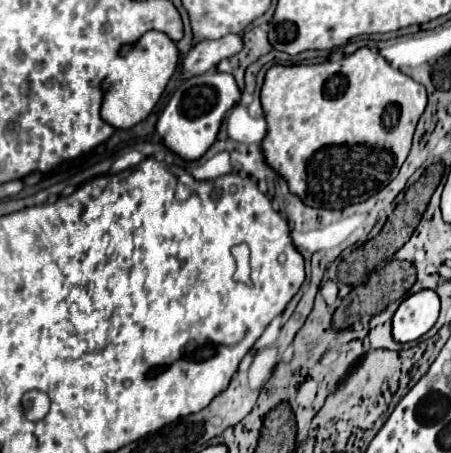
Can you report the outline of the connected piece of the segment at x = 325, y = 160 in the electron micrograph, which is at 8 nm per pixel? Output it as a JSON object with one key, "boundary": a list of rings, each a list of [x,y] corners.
{"boundary":[[[359,48],[355,54],[345,56],[337,62],[327,60],[323,64],[311,64],[311,66],[271,66],[265,74],[265,82],[261,88],[261,106],[265,112],[265,120],[267,120],[267,134],[261,142],[261,154],[265,164],[275,170],[289,186],[291,194],[299,196],[303,204],[311,206],[311,208],[327,208],[327,210],[343,210],[351,204],[359,204],[367,198],[371,198],[373,194],[377,194],[379,190],[383,190],[397,174],[401,164],[405,162],[409,150],[411,150],[411,140],[413,140],[413,132],[417,126],[419,116],[423,114],[427,104],[427,92],[425,86],[421,86],[419,82],[415,82],[413,78],[409,78],[407,74],[395,70],[379,52],[373,52],[369,48]]]}

